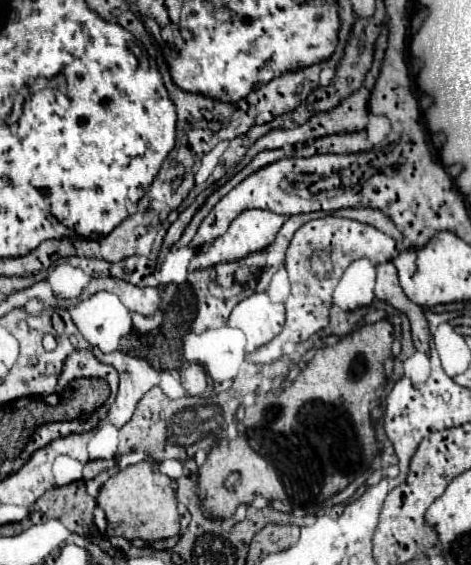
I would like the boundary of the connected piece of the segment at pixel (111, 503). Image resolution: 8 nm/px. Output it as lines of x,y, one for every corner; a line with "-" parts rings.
153,459
129,465
111,475
99,491
97,505
105,511
111,533
125,539
139,537
143,541
155,541
179,535
179,513
175,493
171,491
171,479
159,471
159,463

